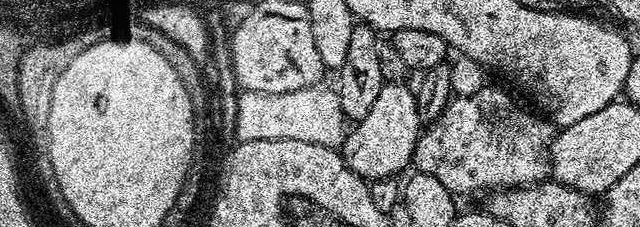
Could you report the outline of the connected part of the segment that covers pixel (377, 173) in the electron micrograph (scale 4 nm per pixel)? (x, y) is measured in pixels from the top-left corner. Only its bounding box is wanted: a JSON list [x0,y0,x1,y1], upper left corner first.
[341,83,421,182]

